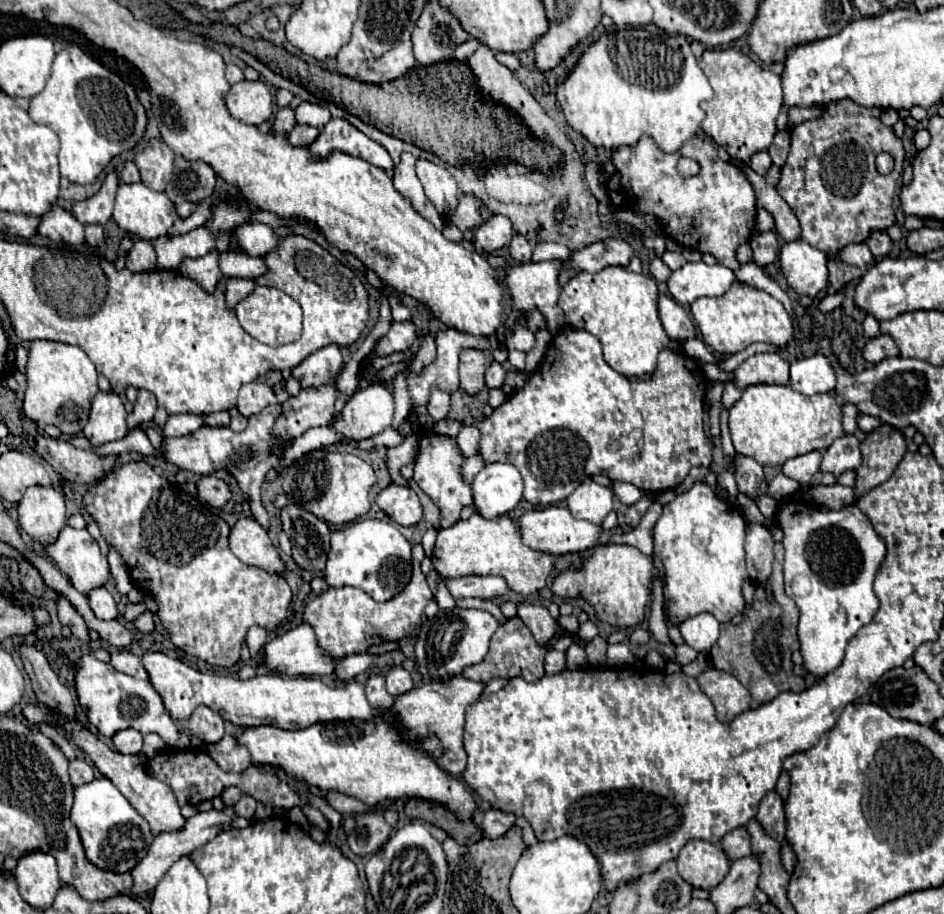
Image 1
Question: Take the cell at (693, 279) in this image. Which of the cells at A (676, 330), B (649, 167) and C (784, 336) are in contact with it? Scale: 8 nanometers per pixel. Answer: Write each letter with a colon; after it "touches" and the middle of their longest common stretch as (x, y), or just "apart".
A: touches (677, 301)
B: touches (726, 266)
C: touches (711, 296)

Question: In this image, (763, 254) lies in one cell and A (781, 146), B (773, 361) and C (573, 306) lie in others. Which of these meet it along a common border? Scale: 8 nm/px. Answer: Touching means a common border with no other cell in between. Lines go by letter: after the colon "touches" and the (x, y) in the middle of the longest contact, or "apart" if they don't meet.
A: apart
B: apart
C: apart

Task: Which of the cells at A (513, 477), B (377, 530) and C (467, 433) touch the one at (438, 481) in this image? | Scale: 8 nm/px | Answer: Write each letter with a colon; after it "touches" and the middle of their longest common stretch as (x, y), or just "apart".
A: touches (472, 495)
B: apart
C: touches (460, 449)

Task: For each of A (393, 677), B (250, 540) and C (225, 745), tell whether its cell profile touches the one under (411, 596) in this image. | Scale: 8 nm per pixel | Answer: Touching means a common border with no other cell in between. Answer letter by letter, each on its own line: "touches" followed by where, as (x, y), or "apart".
A: apart
B: apart
C: apart

